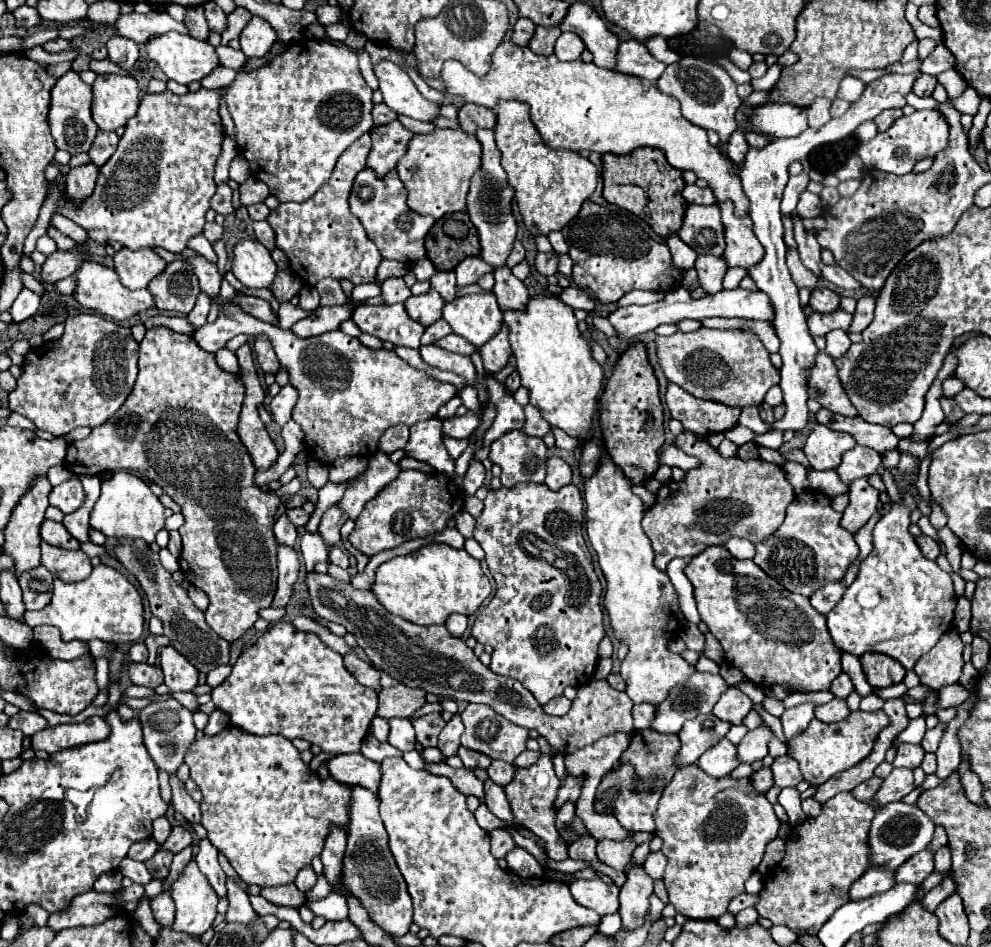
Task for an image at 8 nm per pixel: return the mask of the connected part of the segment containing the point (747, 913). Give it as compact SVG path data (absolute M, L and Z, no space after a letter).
M748 907L748 909L744 909L744 911L740 911L738 915L736 915L736 923L738 925L750 925L750 923L754 923L758 919L758 911L754 909L754 907Z

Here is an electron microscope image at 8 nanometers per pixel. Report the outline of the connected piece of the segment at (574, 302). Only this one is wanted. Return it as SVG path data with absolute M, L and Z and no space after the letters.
M568 287L562 293L558 293L558 297L570 305L572 309L584 309L584 311L592 311L594 309L594 299L590 297L590 293L578 289L578 287Z

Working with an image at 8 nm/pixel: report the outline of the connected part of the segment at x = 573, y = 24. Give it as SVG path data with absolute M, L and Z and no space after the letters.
M586 3L570 5L566 17L558 25L562 31L574 31L584 41L586 49L594 55L594 63L598 67L612 69L614 53L618 49L618 37L608 31L606 23L598 17L598 13Z

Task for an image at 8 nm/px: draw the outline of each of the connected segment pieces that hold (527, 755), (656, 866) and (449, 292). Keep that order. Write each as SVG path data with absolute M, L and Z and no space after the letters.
M522 751L518 757L516 757L516 761L514 761L514 765L516 767L529 768L538 761L538 757L540 757L540 751Z
M662 851L650 853L644 861L644 869L652 879L660 879L664 875L664 867L666 867L666 855Z
M436 271L434 277L430 279L430 285L434 291L440 293L440 297L450 303L454 301L456 297L456 277L454 277L454 271Z

